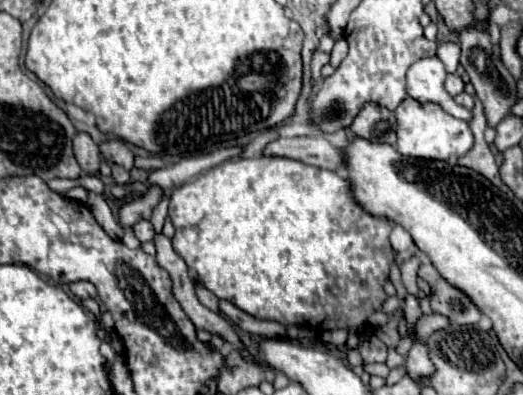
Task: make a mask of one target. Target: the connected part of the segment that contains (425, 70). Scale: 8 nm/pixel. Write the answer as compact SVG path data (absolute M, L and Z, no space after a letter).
M427 57L411 65L411 69L407 71L407 93L421 103L435 103L453 117L469 121L471 111L453 101L453 97L445 89L445 79L447 71L443 63L437 57Z

